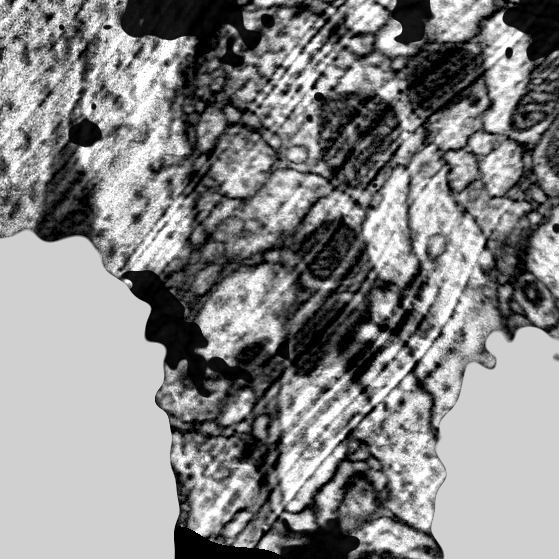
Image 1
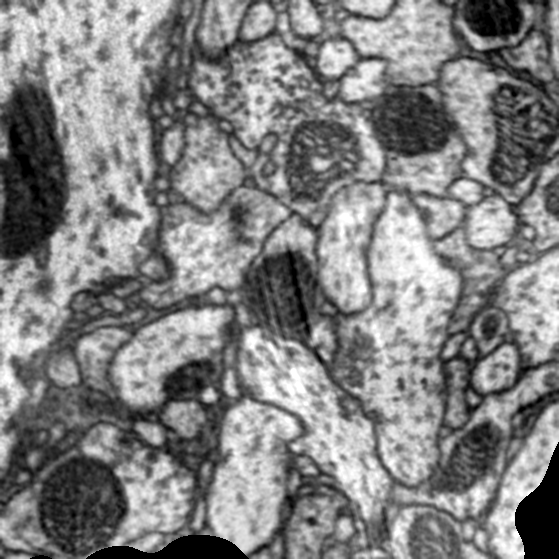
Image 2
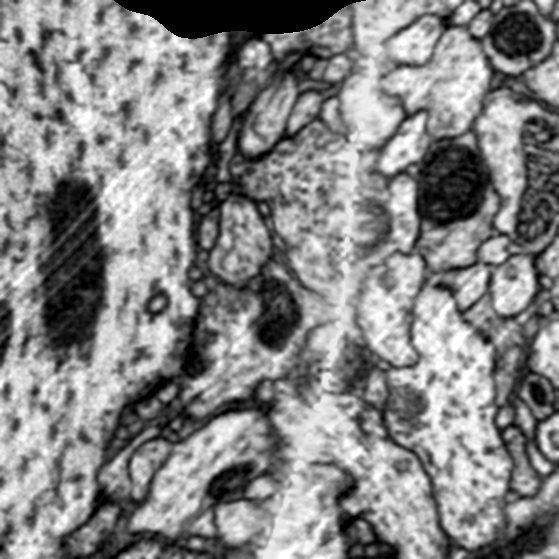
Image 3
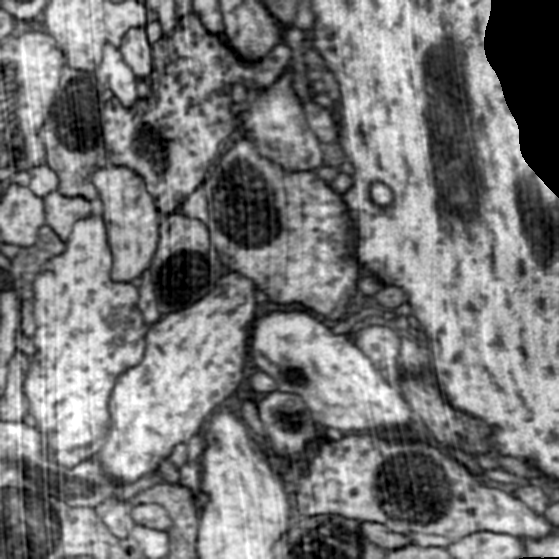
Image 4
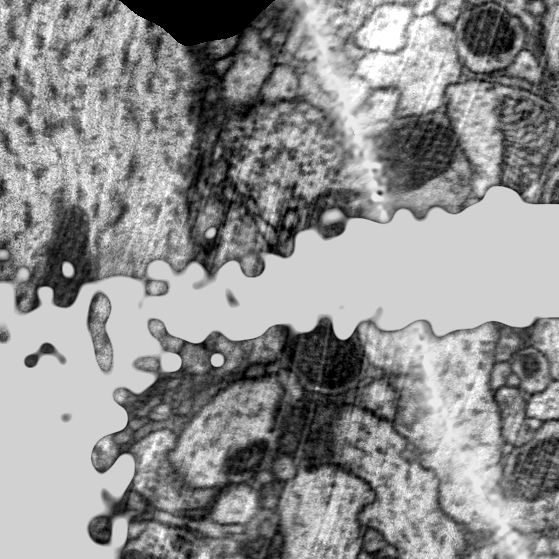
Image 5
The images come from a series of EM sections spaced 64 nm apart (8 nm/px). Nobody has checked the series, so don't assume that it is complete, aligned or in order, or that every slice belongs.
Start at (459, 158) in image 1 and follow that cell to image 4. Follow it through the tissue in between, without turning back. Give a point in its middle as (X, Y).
(60, 213)

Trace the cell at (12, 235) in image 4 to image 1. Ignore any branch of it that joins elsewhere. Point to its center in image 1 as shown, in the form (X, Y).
(502, 168)

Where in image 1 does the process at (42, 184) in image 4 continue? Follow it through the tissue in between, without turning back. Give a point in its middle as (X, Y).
(480, 143)

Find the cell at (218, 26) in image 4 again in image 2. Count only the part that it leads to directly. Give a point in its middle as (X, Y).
(260, 19)

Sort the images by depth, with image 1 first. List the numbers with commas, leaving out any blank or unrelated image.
1, 5, 2, 3, 4

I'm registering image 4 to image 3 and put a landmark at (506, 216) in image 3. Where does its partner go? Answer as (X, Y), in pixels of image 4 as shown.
(32, 141)

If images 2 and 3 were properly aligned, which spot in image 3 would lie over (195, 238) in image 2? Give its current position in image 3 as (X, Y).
(236, 327)

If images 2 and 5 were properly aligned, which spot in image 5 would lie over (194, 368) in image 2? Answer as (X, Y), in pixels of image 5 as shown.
(244, 455)

